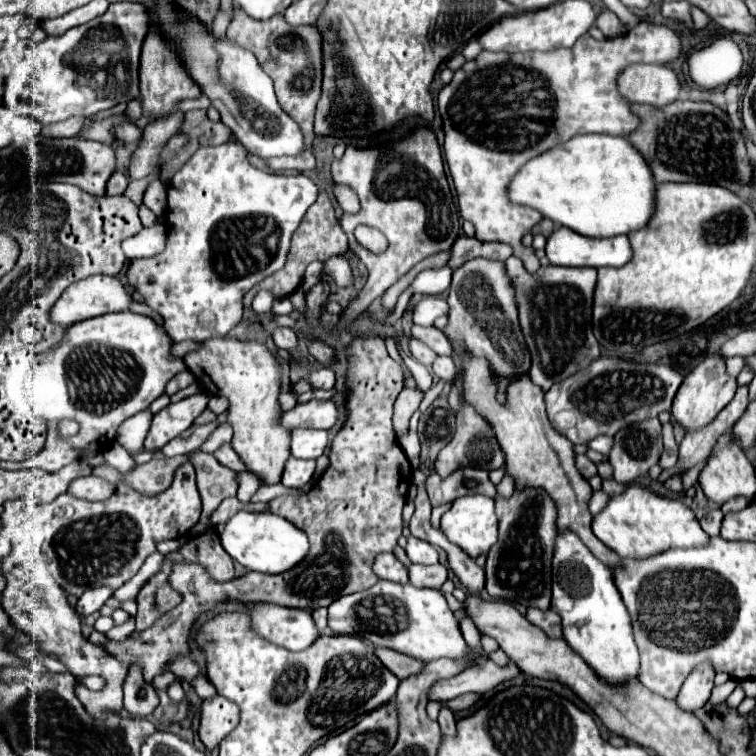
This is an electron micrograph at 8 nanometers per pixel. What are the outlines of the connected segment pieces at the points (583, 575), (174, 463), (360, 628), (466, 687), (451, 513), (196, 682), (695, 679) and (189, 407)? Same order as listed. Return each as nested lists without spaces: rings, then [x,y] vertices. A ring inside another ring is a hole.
[[[560,529],[556,535],[552,559],[552,609],[562,617],[564,639],[574,651],[578,651],[578,655],[582,655],[582,659],[588,659],[590,667],[594,667],[602,679],[608,683],[624,683],[626,679],[636,677],[638,649],[612,571],[594,557],[594,553],[570,529]]]
[[[156,455],[152,461],[138,465],[134,471],[130,471],[126,475],[126,481],[142,493],[156,495],[172,485],[176,469],[188,461],[188,455],[178,455],[174,459],[164,459],[162,455]]]
[[[378,581],[366,591],[358,591],[336,599],[328,607],[328,627],[334,633],[358,635],[376,647],[388,647],[422,661],[440,657],[462,657],[466,641],[462,639],[458,619],[446,605],[446,599],[436,589],[418,589],[412,583],[400,585],[394,581]]]
[[[488,659],[480,665],[468,667],[466,671],[458,673],[456,677],[438,681],[434,685],[434,691],[430,691],[430,699],[448,701],[448,699],[454,699],[454,697],[460,697],[466,693],[484,693],[484,691],[494,689],[498,683],[512,679],[516,675],[520,675],[520,669],[516,663],[510,661],[508,665],[500,667]]]
[[[466,495],[456,499],[442,515],[442,531],[472,557],[488,551],[498,541],[498,519],[494,499],[486,495]]]
[[[196,677],[196,679],[190,681],[190,685],[192,685],[192,689],[200,695],[200,699],[208,699],[208,697],[214,697],[214,695],[216,695],[214,685],[212,685],[206,677]]]
[[[708,663],[698,665],[698,669],[694,669],[688,675],[688,679],[684,681],[684,685],[676,697],[678,707],[682,711],[694,713],[696,709],[706,705],[712,687],[714,687],[714,671],[710,671]]]
[[[198,393],[177,403],[170,403],[162,411],[158,411],[152,419],[152,423],[156,425],[150,427],[150,433],[144,441],[144,449],[158,451],[164,443],[186,431],[194,423],[194,419],[206,409],[208,399],[208,395]]]

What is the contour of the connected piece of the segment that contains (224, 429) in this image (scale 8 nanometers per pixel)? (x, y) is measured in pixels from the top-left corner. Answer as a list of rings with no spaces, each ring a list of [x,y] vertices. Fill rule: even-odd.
[[[222,423],[222,425],[220,425],[220,427],[206,439],[206,443],[200,447],[200,451],[214,453],[220,445],[230,443],[230,439],[232,439],[232,427],[230,427],[228,423]]]

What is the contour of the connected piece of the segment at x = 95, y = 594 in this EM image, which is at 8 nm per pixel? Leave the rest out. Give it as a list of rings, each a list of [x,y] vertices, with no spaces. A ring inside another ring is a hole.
[[[96,587],[96,589],[90,589],[86,591],[80,599],[78,599],[78,605],[76,605],[76,611],[78,615],[90,615],[94,611],[100,611],[100,607],[106,603],[106,599],[112,597],[112,589],[110,587]]]

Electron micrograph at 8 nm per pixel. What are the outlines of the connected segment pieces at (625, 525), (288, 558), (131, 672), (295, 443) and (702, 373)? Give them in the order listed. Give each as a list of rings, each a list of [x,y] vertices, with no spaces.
[[[626,483],[624,491],[612,495],[592,521],[594,535],[620,557],[650,557],[672,547],[702,547],[708,535],[702,531],[692,509],[676,499],[662,497],[642,483]]]
[[[238,511],[234,517],[230,517],[224,523],[224,529],[220,533],[222,547],[226,553],[244,565],[250,571],[260,573],[282,573],[290,567],[294,567],[298,561],[304,559],[308,551],[308,537],[304,531],[294,527],[290,521],[282,519],[280,515],[274,515],[270,511],[264,513],[250,513],[250,511]]]
[[[134,663],[128,669],[128,677],[124,681],[124,709],[130,715],[146,717],[158,705],[156,689],[142,677],[142,665]]]
[[[294,429],[292,431],[292,455],[296,459],[318,459],[330,445],[328,431],[322,429]]]
[[[706,357],[686,375],[686,383],[682,383],[682,387],[678,389],[678,395],[674,397],[672,415],[686,433],[694,433],[694,431],[706,427],[708,423],[712,423],[714,415],[718,415],[732,401],[734,393],[736,393],[736,379],[726,375],[724,359]]]

